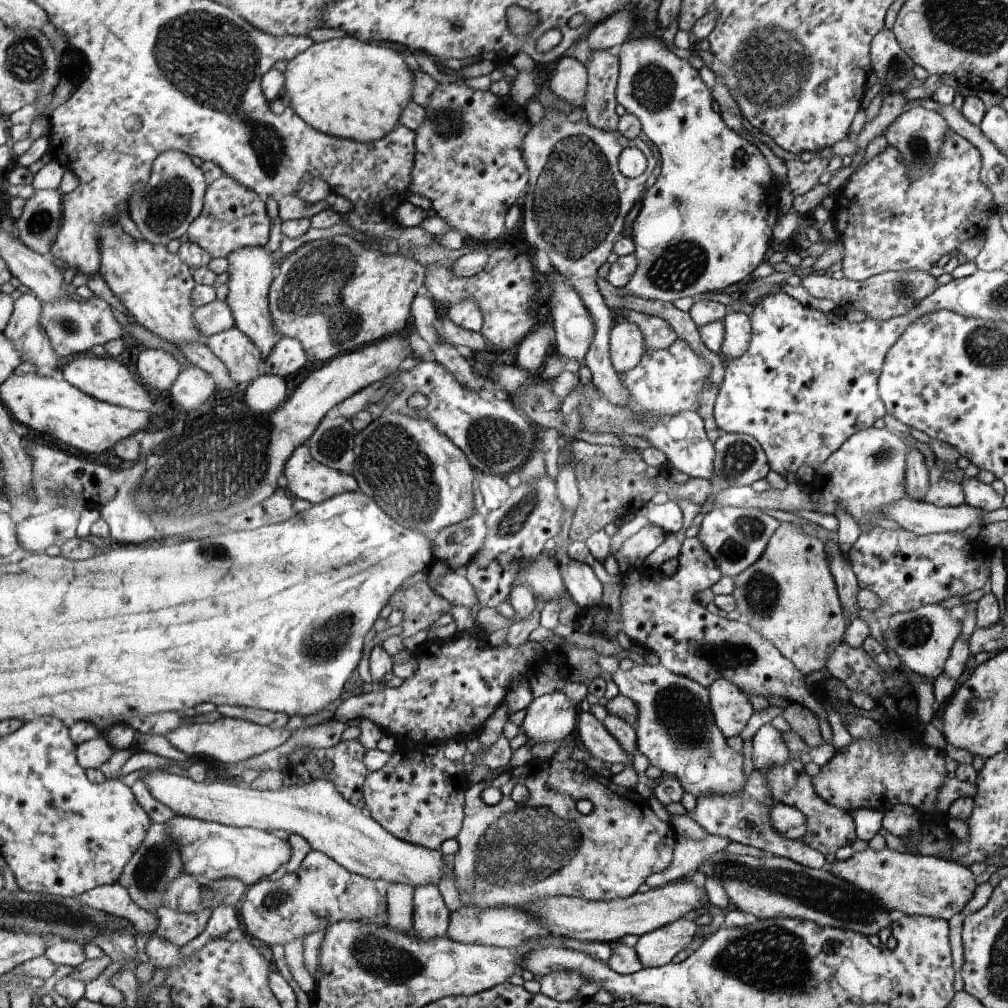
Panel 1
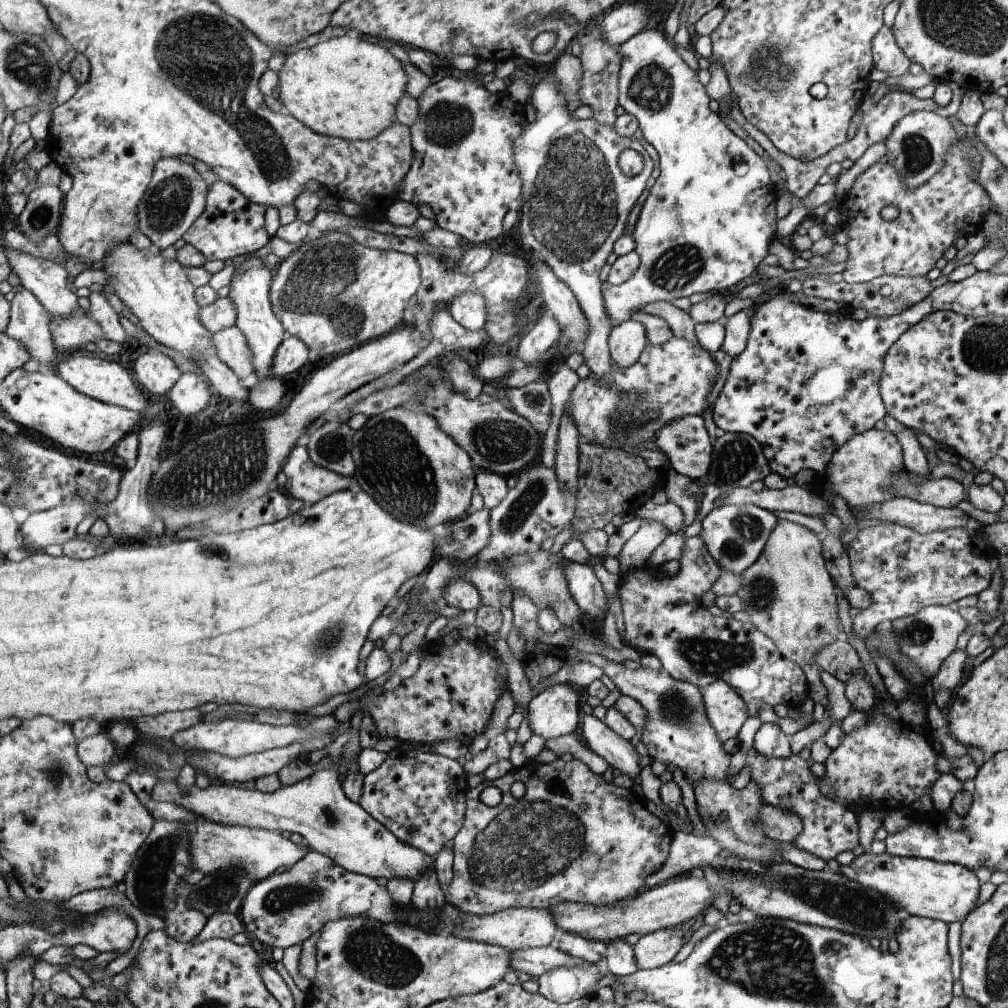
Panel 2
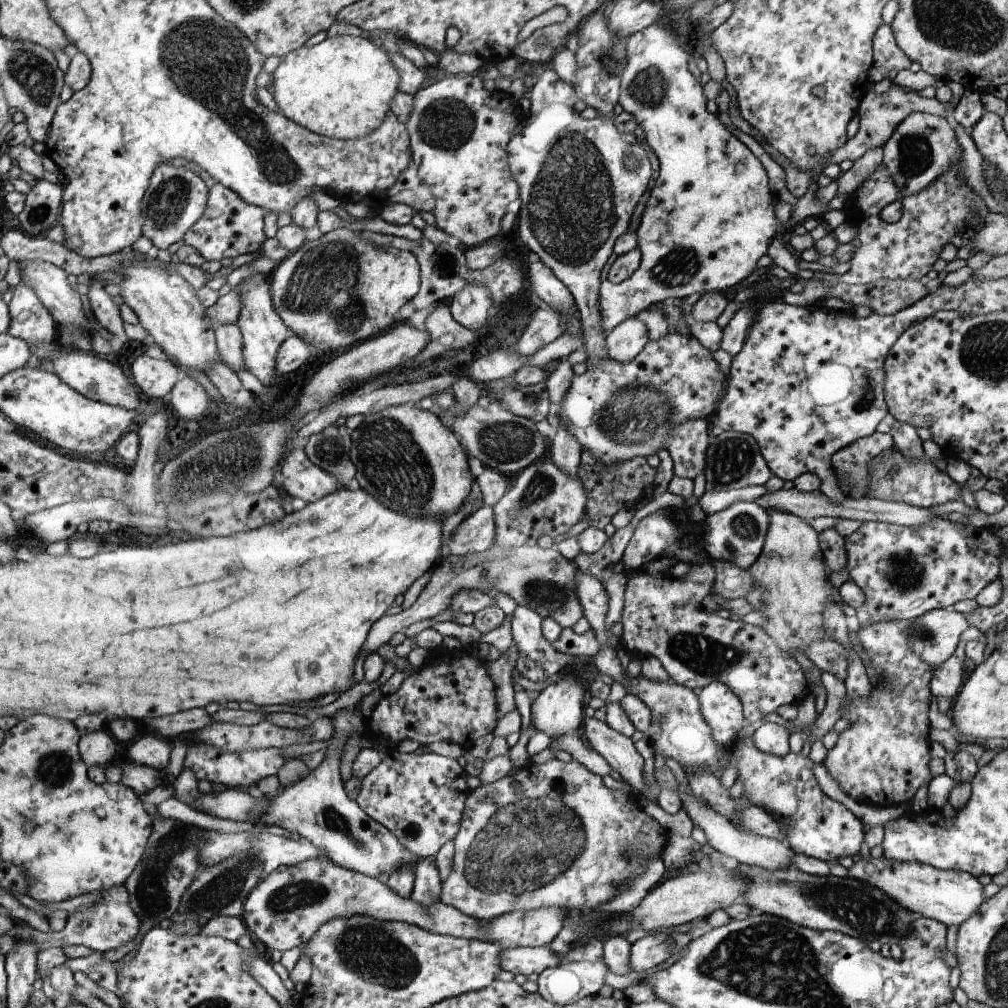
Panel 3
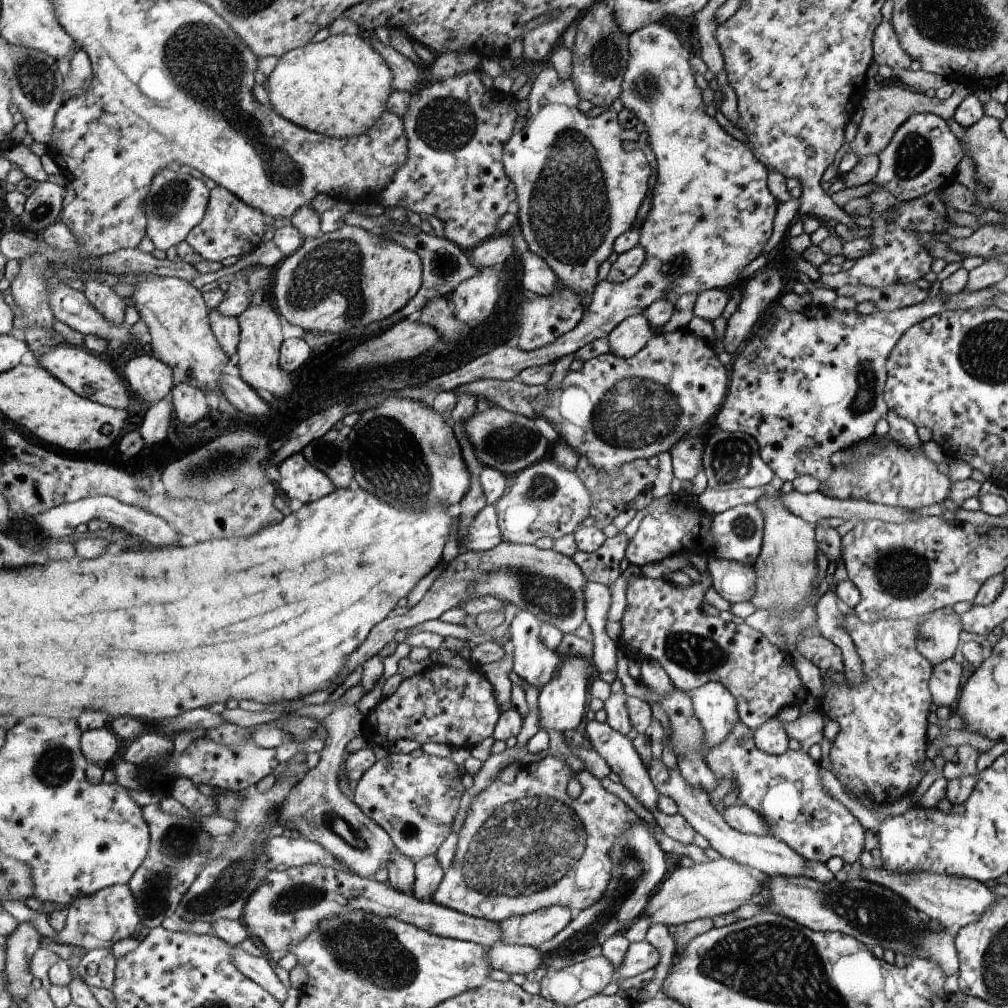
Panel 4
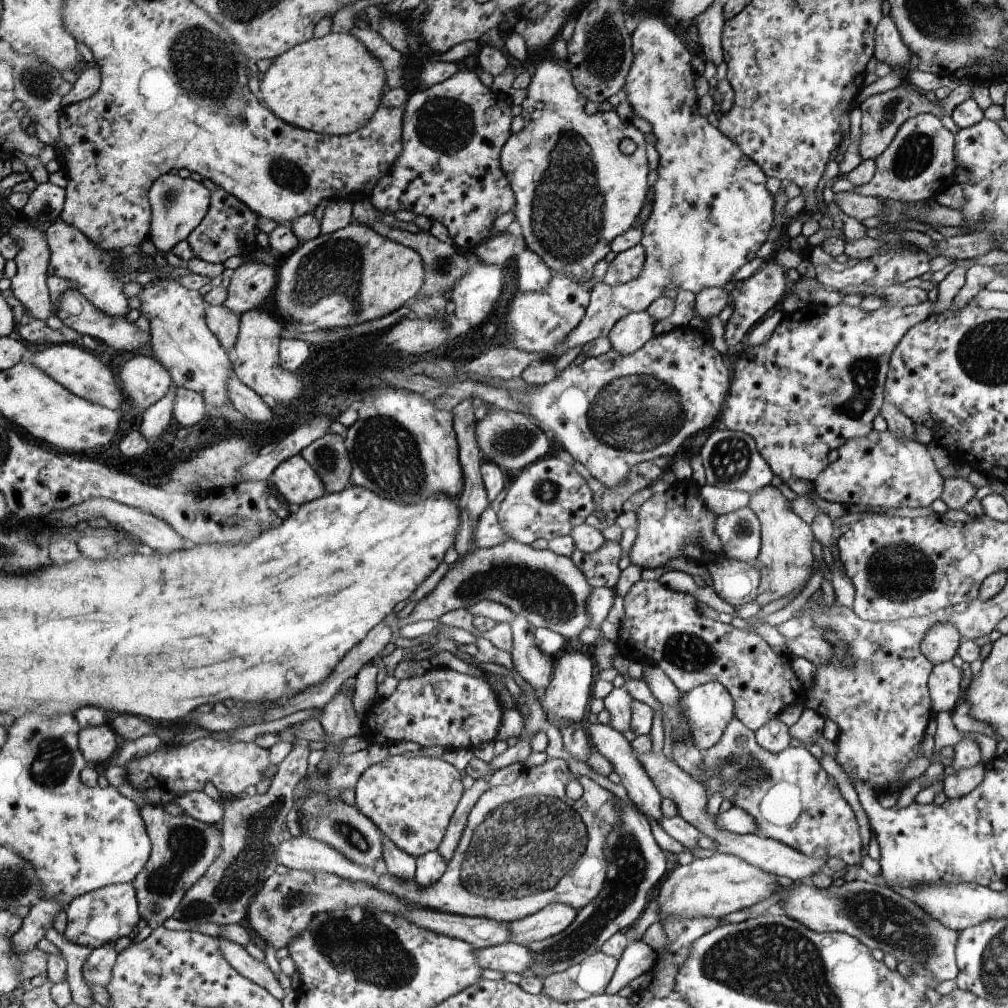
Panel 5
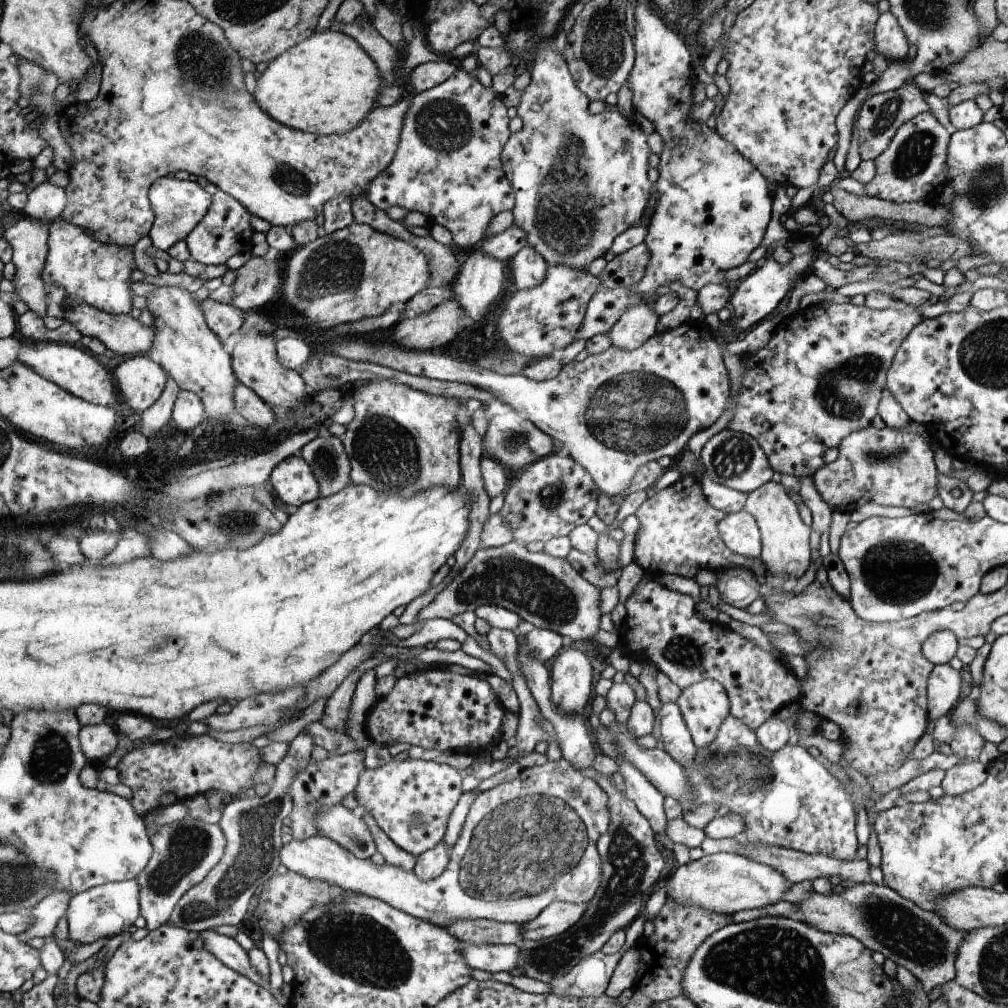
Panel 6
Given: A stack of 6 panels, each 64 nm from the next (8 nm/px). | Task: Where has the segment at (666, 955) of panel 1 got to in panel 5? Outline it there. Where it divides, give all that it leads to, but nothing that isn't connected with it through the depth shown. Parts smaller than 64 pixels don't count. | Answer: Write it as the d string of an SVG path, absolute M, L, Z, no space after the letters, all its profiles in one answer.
M641 940L639 942L631 942L623 954L621 954L621 962L617 966L617 972L615 972L615 978L611 980L609 988L605 990L605 994L611 994L611 996L617 996L621 992L621 988L629 986L631 980L635 980L637 976L653 970L655 966L655 952L643 944Z

